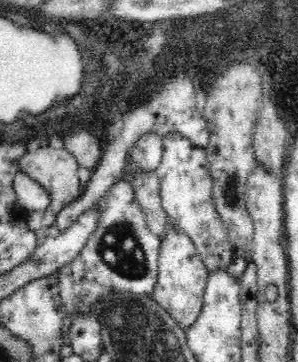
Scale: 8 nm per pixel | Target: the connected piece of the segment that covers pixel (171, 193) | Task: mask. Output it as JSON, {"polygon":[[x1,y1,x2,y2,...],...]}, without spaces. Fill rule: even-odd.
{"polygon":[[172,132,163,138,161,164,154,170,160,180,162,209,173,225,191,238,197,255,203,259,208,271,225,269,234,259,235,250,229,242,227,229,220,220,212,195,213,180,206,151,193,144,185,136]]}

